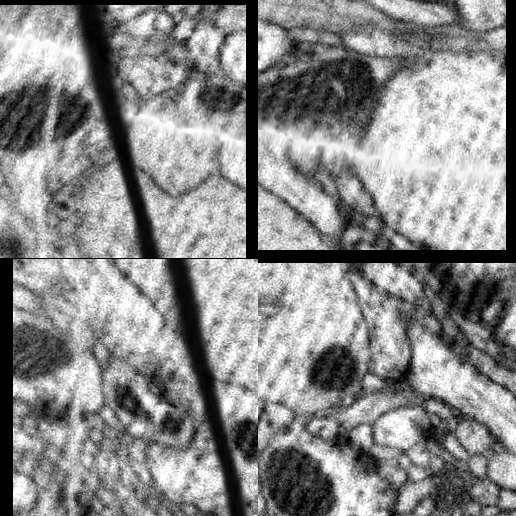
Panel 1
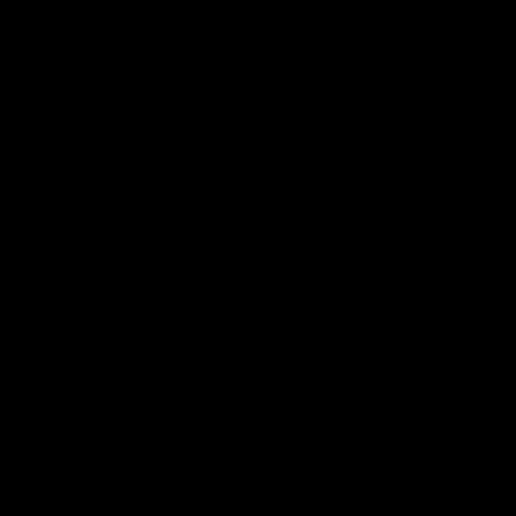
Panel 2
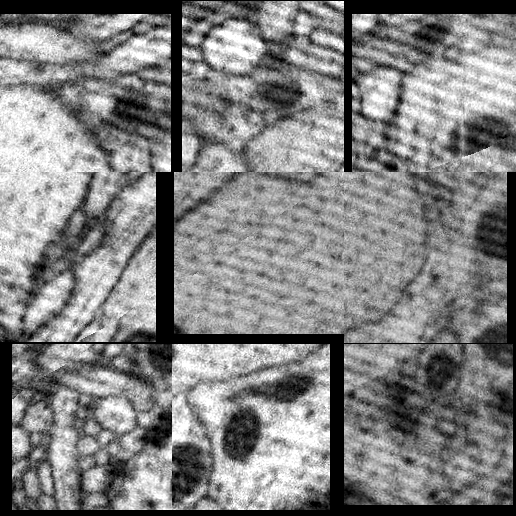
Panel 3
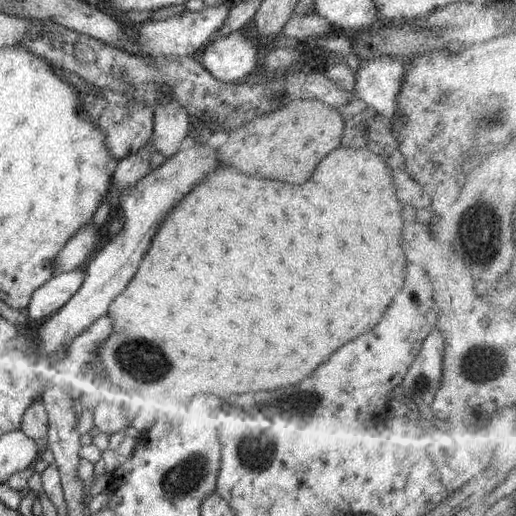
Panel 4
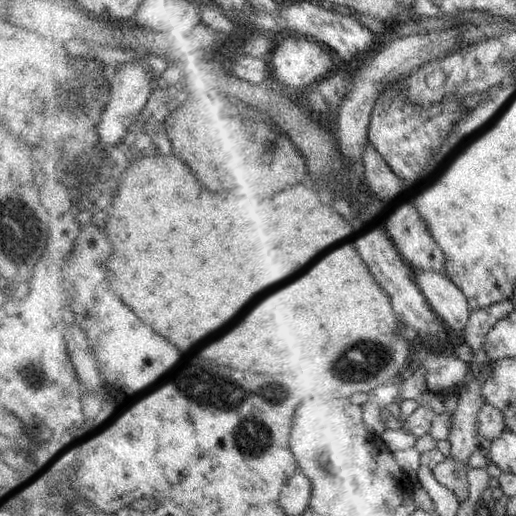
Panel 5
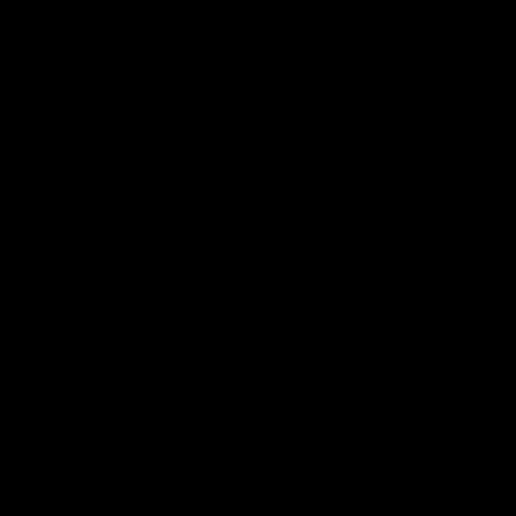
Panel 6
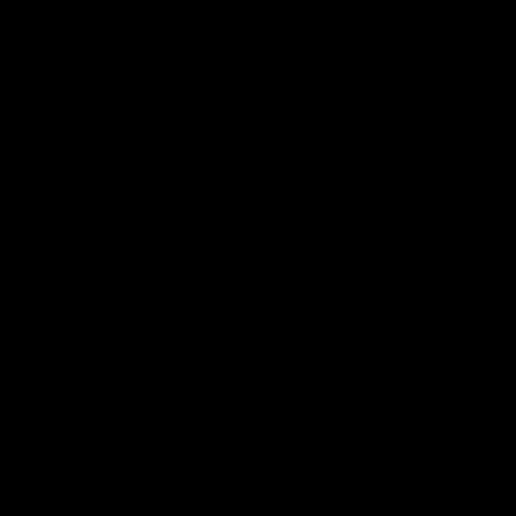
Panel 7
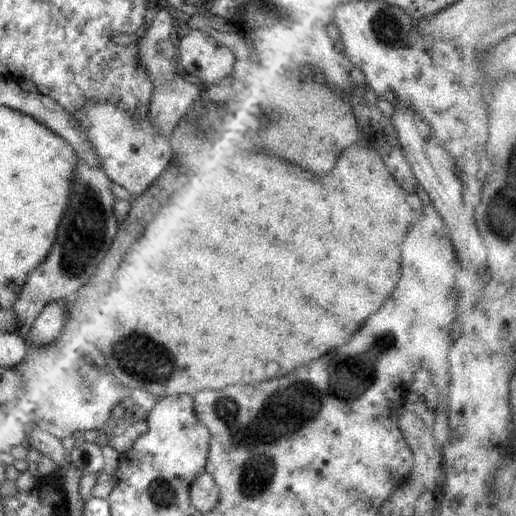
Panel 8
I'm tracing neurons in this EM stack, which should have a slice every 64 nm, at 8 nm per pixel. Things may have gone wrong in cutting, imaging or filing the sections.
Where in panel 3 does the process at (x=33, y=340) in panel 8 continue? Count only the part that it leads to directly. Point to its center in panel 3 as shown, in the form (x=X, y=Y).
(x=52, y=297)

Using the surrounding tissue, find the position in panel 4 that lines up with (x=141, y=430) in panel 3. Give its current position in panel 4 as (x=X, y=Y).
(x=134, y=431)

